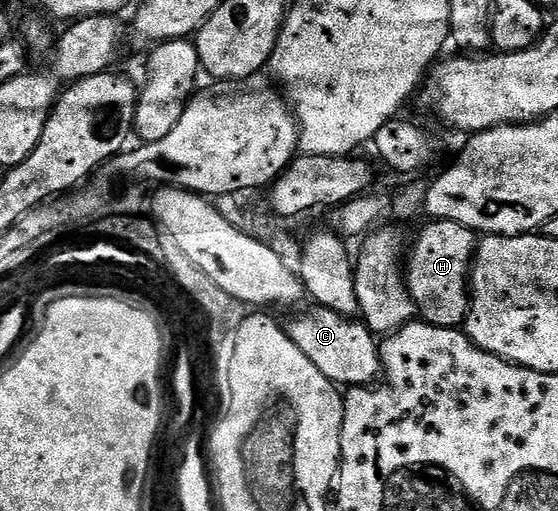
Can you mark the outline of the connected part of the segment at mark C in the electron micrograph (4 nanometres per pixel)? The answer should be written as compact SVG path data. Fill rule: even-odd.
M311 306L308 312L285 324L285 331L301 354L305 354L305 358L309 358L309 362L313 362L313 366L337 386L347 384L351 388L361 388L374 385L380 379L379 344L366 324L358 319L342 316L328 308Z

